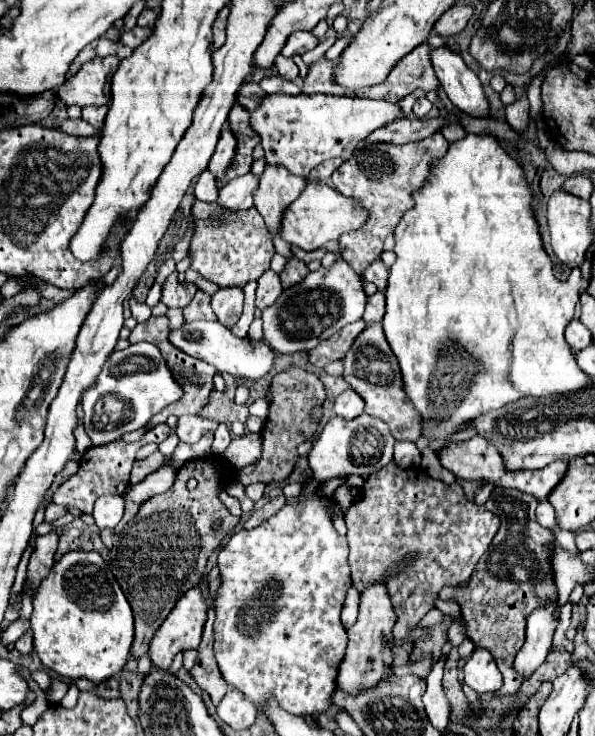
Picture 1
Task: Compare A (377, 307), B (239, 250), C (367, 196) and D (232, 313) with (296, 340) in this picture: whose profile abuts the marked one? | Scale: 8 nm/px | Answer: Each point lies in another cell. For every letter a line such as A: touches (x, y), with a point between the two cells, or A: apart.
A: touches (364, 308)
B: apart
C: touches (352, 266)
D: apart

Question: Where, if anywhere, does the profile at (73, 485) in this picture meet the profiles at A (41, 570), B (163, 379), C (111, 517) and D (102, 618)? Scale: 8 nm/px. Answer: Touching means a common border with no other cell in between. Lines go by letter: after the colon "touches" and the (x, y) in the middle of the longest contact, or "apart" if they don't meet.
A: apart
B: touches (107, 443)
C: touches (100, 497)
D: apart

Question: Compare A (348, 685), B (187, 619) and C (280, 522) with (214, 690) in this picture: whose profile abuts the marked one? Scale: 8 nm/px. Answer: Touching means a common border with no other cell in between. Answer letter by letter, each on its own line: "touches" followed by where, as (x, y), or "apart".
A: apart
B: touches (202, 628)
C: touches (214, 652)

